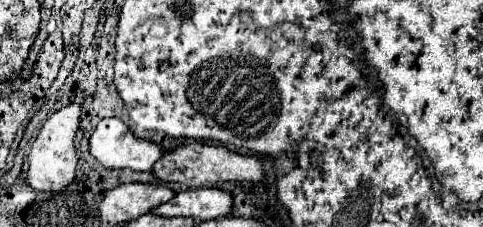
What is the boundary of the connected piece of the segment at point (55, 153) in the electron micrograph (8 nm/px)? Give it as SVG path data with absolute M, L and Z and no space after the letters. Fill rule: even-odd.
M71 103L47 119L47 123L39 131L29 151L29 171L27 171L29 187L42 192L57 193L64 191L65 187L75 179L77 157L75 157L73 137L79 127L79 115L81 115L81 107L77 103Z

